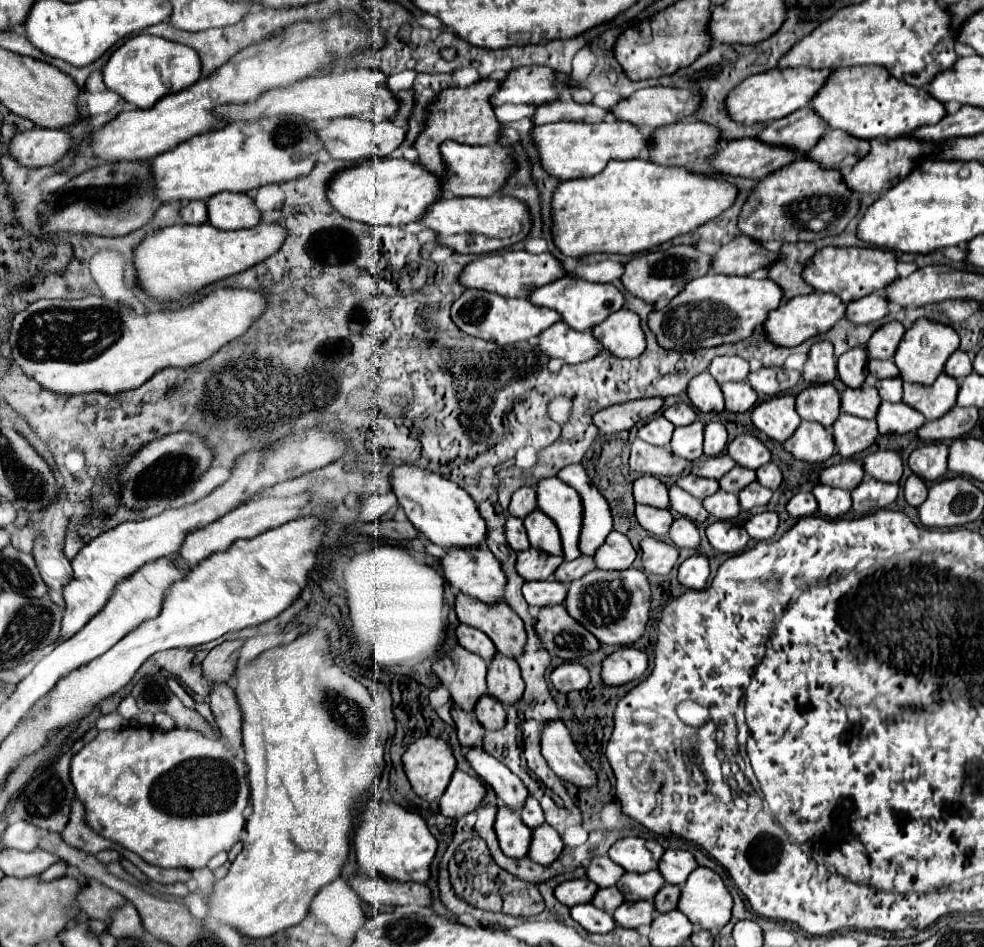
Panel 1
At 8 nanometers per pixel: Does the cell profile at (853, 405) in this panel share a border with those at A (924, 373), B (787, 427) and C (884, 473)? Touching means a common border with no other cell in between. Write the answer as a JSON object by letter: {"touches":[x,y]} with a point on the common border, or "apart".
{"A":"apart","B":"apart","C":"apart"}

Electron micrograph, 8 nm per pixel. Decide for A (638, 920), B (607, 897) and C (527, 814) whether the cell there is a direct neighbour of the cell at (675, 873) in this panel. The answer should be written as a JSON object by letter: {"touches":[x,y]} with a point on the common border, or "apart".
{"A":"apart","B":"apart","C":"apart"}

